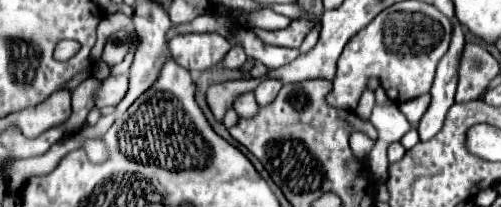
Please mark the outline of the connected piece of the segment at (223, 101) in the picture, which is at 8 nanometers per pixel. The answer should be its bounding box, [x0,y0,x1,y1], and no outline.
[207,79,261,121]

